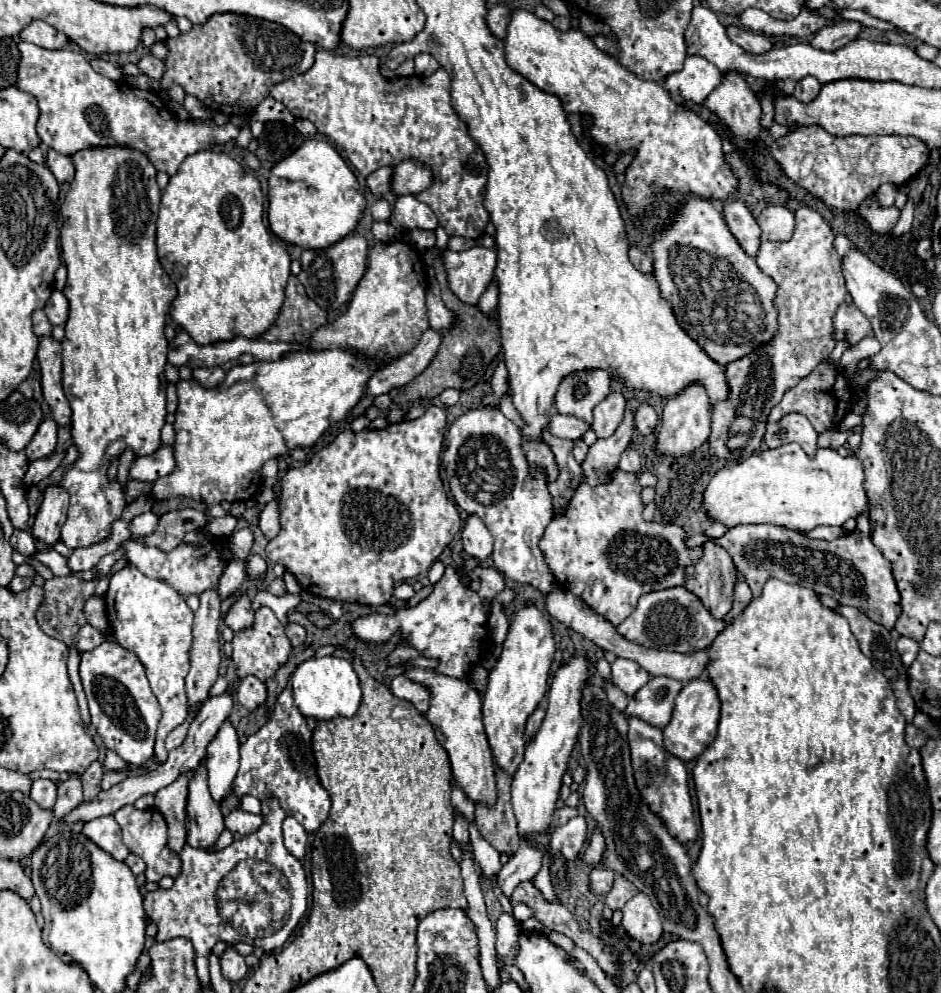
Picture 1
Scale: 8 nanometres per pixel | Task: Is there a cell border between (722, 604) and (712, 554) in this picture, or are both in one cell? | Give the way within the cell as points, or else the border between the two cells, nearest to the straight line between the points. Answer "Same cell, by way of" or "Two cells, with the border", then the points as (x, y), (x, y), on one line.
Same cell, by way of (713, 580)

